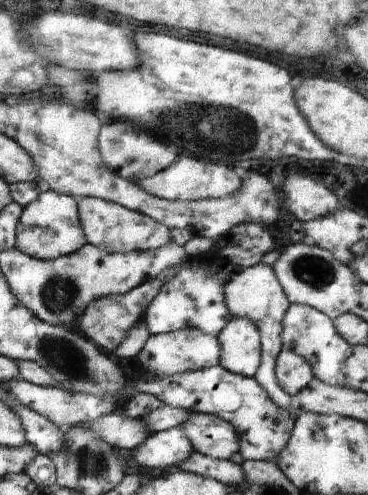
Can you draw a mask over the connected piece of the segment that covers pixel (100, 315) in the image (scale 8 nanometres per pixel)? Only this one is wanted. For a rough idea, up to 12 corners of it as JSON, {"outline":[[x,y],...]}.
{"outline":[[152,278],[127,294],[91,301],[82,333],[114,353],[163,283]]}

